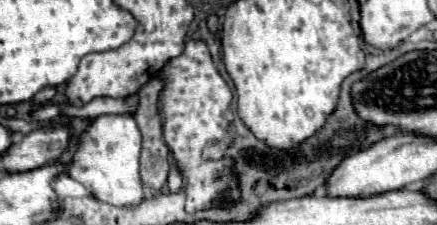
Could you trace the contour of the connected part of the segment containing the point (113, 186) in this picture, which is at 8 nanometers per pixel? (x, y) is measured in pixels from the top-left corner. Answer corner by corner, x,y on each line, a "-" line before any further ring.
131,113
99,115
81,135
81,143
75,151
69,175
85,185
95,195
95,199
103,203
115,207
139,207
145,199
145,191
139,179
139,153
141,131

